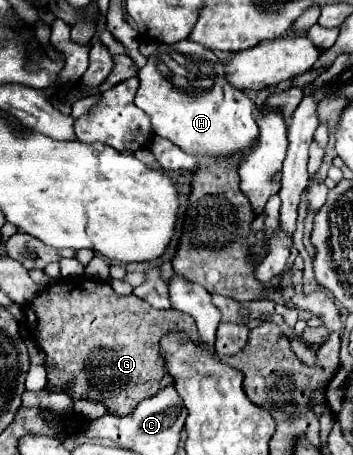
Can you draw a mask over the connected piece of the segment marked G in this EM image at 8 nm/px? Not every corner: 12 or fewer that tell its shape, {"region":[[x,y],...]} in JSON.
{"region":[[86,275],[26,309],[48,389],[124,417],[190,315]]}

